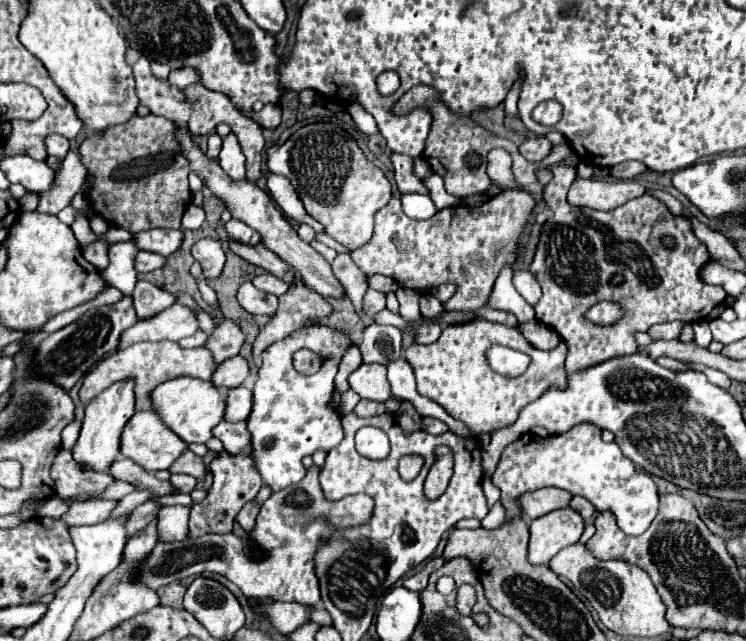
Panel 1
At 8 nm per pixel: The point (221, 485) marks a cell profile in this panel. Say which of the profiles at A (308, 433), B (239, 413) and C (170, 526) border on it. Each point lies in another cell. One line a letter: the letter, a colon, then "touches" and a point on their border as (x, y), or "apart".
A: touches (258, 470)
B: apart
C: touches (188, 521)

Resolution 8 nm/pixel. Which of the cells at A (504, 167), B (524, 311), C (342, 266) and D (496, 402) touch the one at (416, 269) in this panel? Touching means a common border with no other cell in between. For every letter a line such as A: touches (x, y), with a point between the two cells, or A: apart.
A: touches (505, 190)
B: touches (491, 294)
C: touches (357, 265)
D: touches (492, 321)

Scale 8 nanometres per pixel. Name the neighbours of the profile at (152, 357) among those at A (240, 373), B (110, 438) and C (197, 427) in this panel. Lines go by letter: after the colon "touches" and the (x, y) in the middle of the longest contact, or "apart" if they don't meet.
A: touches (213, 372)
B: touches (116, 383)
C: touches (173, 378)

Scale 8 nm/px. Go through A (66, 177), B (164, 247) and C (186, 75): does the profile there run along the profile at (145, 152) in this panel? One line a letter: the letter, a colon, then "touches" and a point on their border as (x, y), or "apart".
A: touches (81, 161)
B: touches (157, 228)
C: apart

